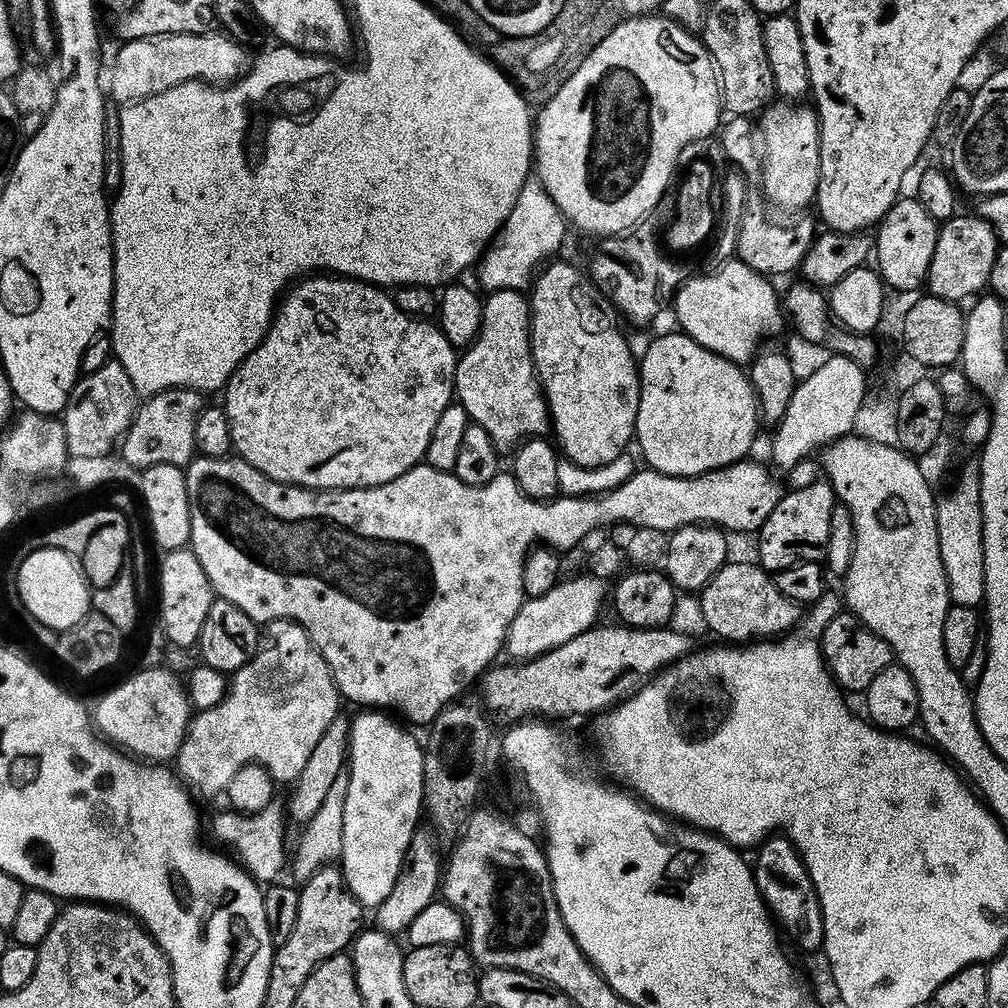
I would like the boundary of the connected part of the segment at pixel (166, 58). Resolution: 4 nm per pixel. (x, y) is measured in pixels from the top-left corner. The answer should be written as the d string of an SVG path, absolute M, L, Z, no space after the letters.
M216 30L150 34L137 40L123 41L119 46L121 48L112 60L112 77L109 80L107 77L106 88L111 99L113 96L120 106L162 94L162 90L170 90L170 86L191 80L223 86L239 80L250 64L249 49Z

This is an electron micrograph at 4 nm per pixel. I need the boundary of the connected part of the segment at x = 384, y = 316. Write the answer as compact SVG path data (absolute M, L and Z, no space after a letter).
M305 275L287 289L286 295L277 303L268 333L264 335L259 346L237 366L223 389L222 407L230 422L235 455L278 483L297 484L300 488L369 488L390 482L398 478L398 474L406 474L406 470L423 461L426 446L430 446L430 434L434 432L438 417L454 400L457 359L457 349L452 347L452 343L439 326L432 320L419 320L416 316L402 314L402 310L394 306L391 295L383 287L368 284L365 280L353 280L350 276Z

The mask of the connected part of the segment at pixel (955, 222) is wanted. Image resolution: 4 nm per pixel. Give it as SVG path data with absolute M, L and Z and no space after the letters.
M957 214L939 225L934 242L934 258L930 258L926 288L938 299L963 302L975 292L984 292L988 286L990 270L998 254L1001 241L995 230L982 217L975 214Z

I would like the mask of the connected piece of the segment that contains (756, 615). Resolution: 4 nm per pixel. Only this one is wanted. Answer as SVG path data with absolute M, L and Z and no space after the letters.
M725 562L698 593L704 624L724 642L752 642L757 638L779 638L795 629L802 616L801 605L778 590L775 579L759 563Z

